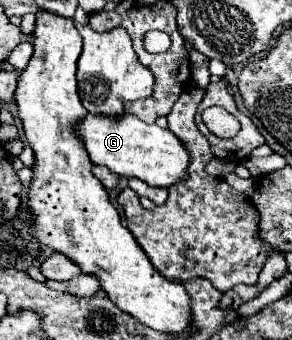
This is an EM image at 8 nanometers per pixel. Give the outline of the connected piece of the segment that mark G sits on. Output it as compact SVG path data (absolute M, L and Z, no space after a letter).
M86 113L82 119L78 119L74 131L82 139L92 163L104 165L116 175L138 177L154 187L170 187L186 177L188 153L184 145L170 129L162 129L156 123L148 125L136 115L108 117Z

